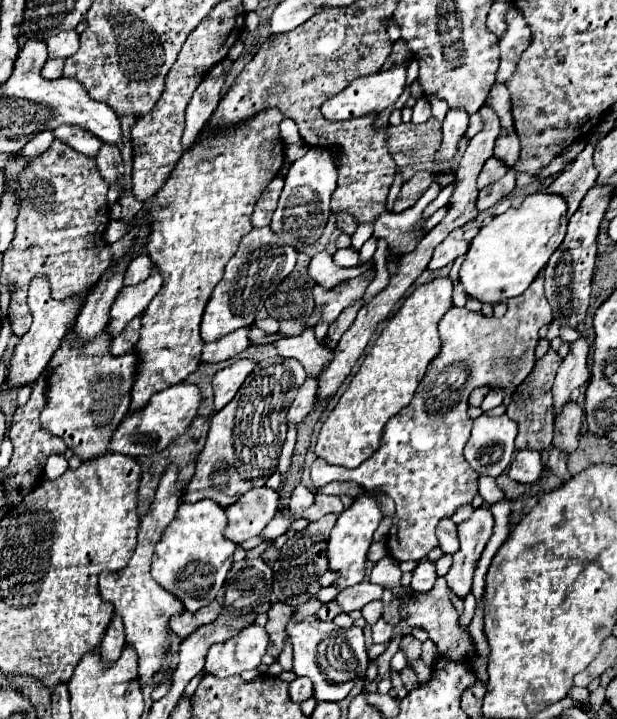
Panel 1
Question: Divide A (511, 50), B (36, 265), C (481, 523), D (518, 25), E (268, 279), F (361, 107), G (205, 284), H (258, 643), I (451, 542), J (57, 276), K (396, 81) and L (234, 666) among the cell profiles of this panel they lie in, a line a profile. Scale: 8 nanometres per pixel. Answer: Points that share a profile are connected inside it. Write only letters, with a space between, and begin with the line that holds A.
A D
B J
C
E
F K
G
H L
I

